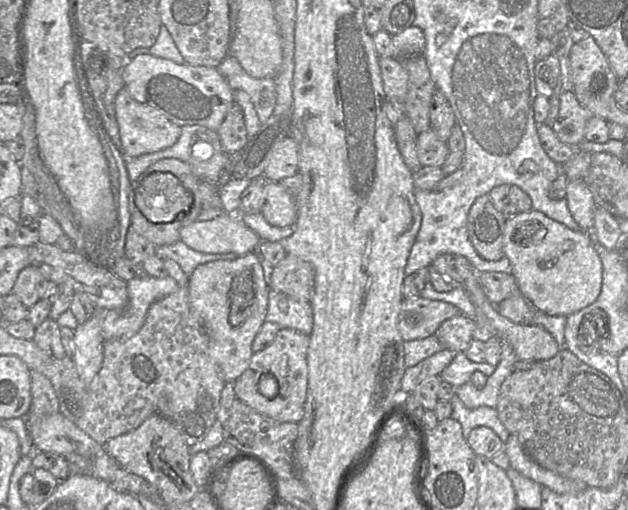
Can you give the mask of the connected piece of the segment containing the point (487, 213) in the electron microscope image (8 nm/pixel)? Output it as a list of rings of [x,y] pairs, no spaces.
[[[488,194],[479,196],[473,202],[467,216],[467,230],[469,239],[476,252],[485,260],[498,261],[504,257],[503,239],[506,219],[497,210]]]

